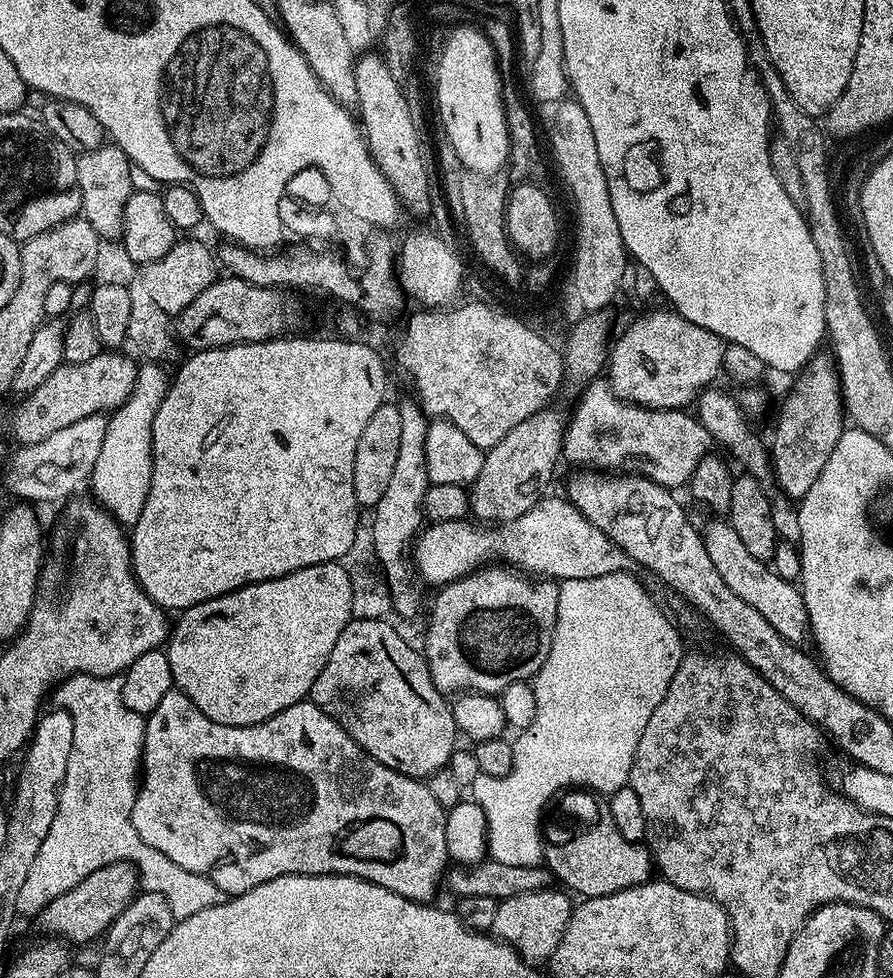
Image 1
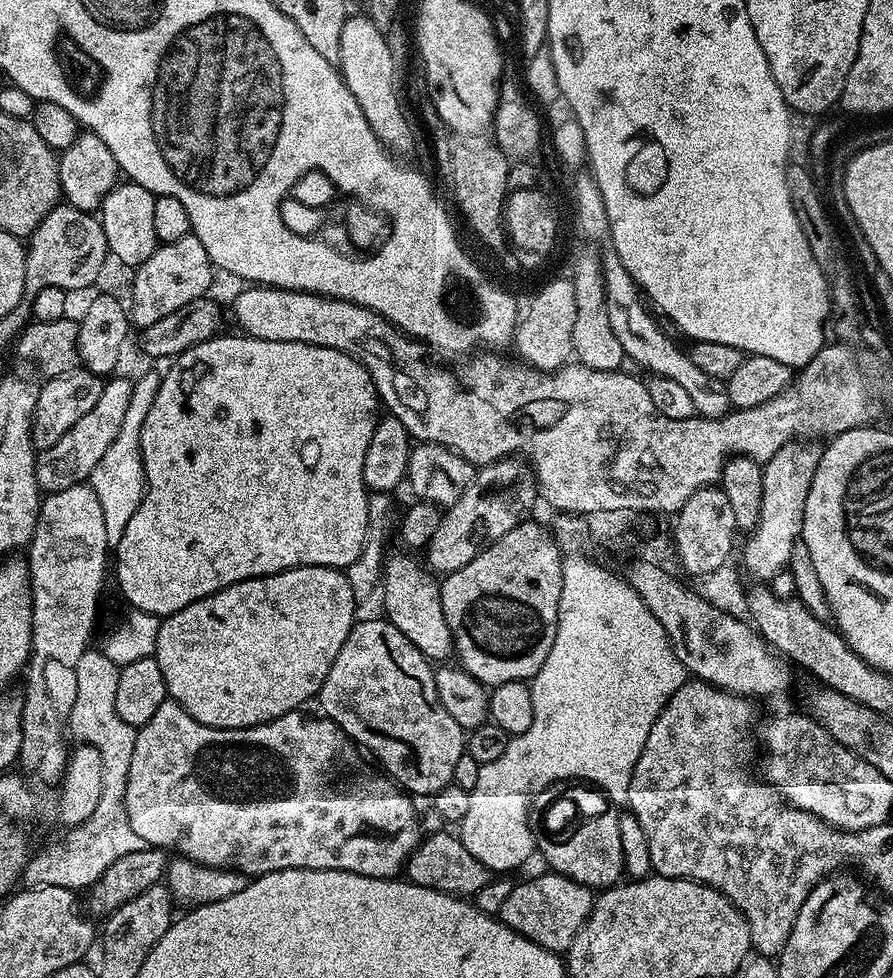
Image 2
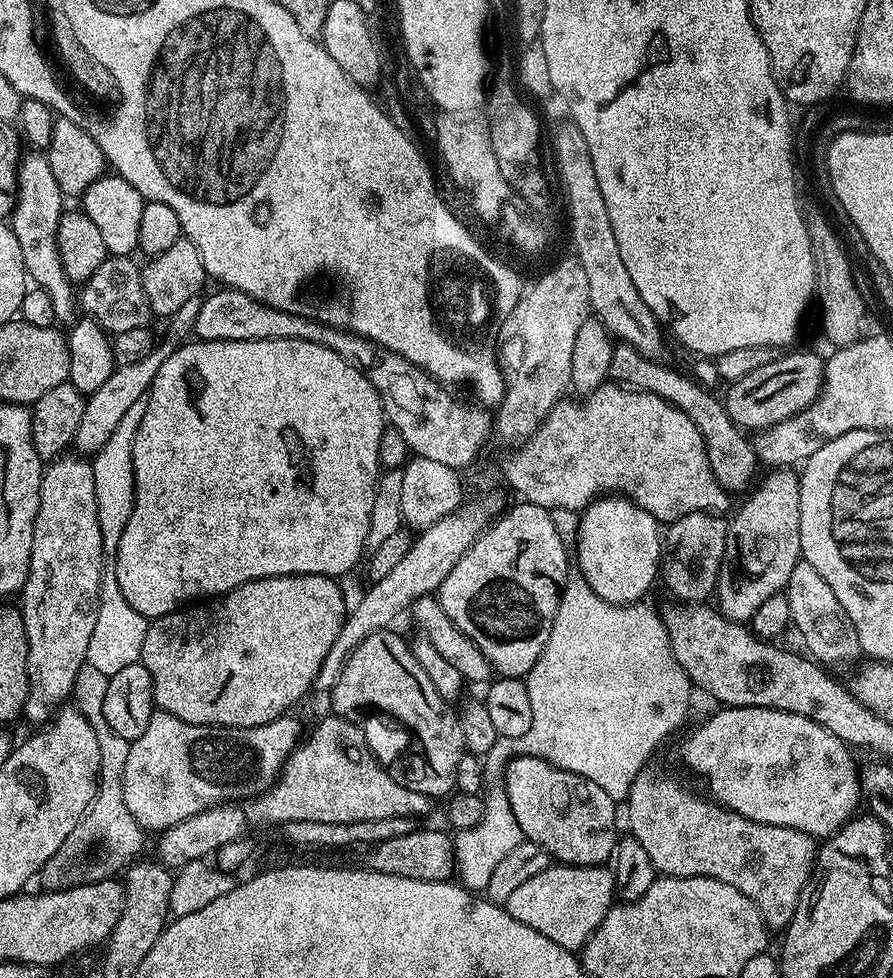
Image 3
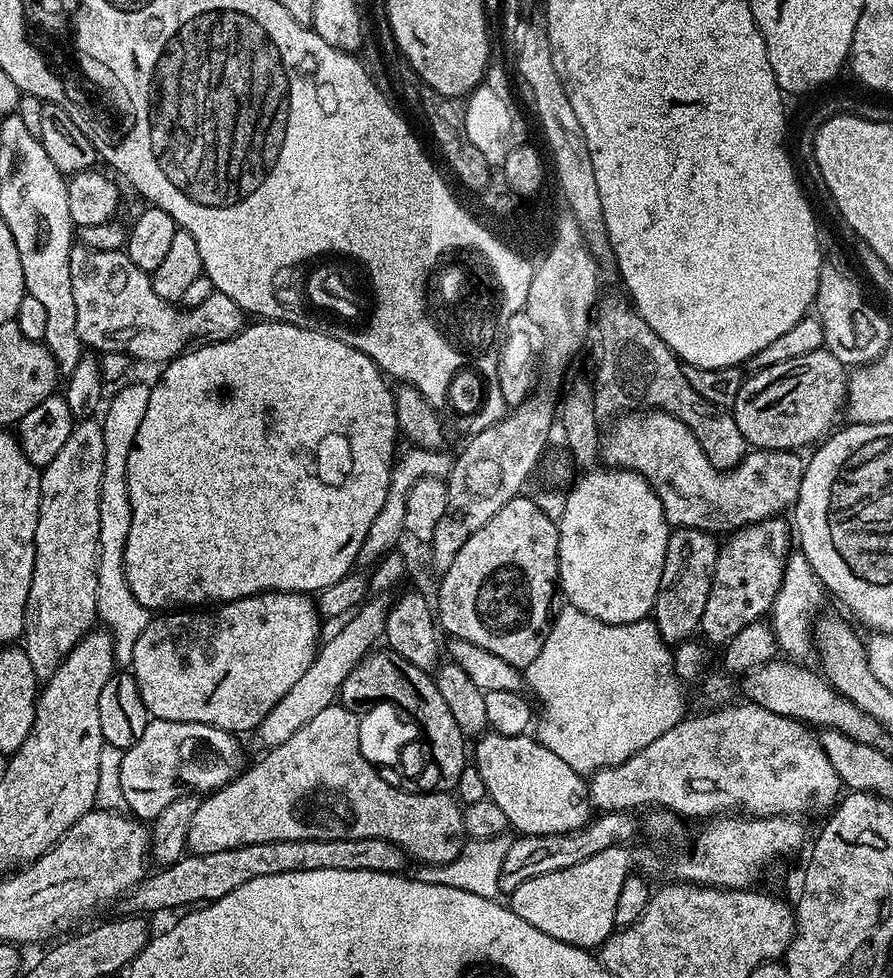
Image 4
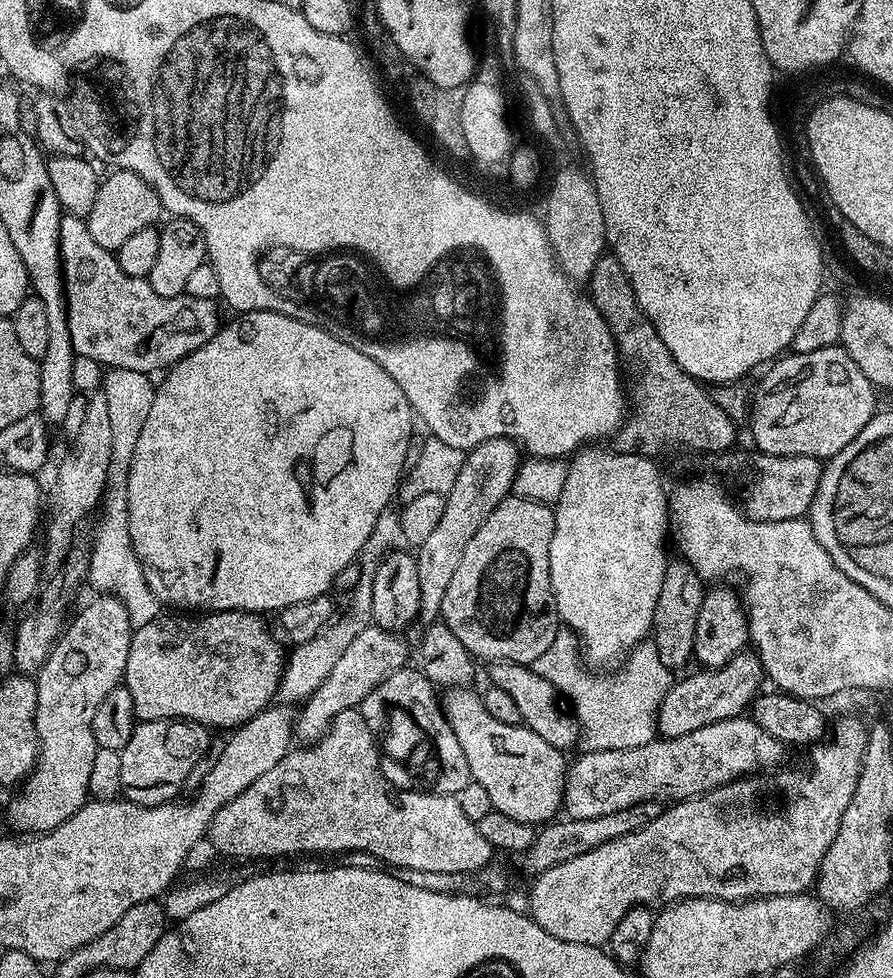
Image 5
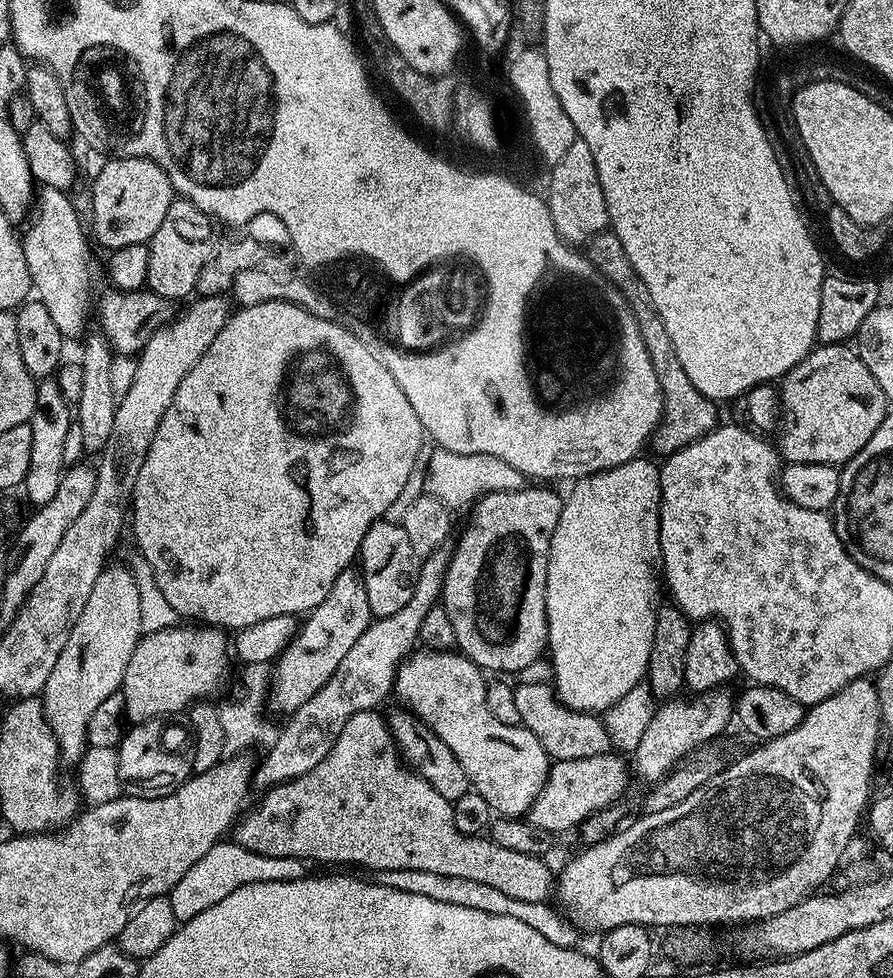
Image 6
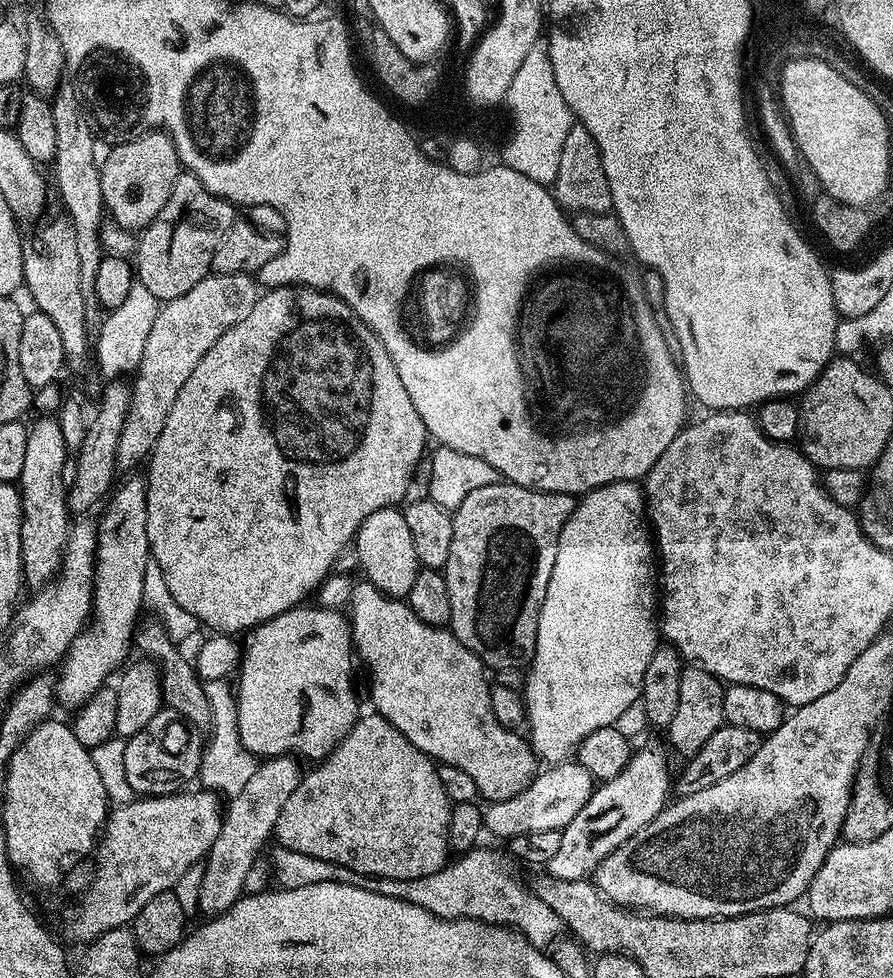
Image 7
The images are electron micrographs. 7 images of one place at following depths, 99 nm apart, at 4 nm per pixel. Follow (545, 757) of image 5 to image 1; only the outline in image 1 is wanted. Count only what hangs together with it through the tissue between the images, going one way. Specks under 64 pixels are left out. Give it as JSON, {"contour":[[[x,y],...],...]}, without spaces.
{"contour":[[[584,790],[565,791],[556,808],[556,824],[549,828],[547,825],[542,832],[543,863],[569,893],[580,898],[614,894],[618,890],[647,884],[654,876],[652,853],[643,843],[635,844],[622,838],[607,807],[595,799],[599,800]]]}

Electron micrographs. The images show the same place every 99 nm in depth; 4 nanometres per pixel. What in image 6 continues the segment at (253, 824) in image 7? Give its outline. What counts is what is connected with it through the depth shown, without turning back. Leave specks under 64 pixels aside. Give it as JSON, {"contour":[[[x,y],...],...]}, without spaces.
{"contour":[[[447,547],[434,550],[434,554],[423,557],[420,562],[420,573],[416,585],[412,588],[412,597],[398,614],[390,614],[373,619],[354,646],[350,646],[342,662],[322,690],[298,706],[296,712],[287,717],[284,726],[279,729],[277,741],[266,748],[264,761],[255,765],[252,782],[260,790],[274,788],[278,784],[286,784],[305,776],[334,746],[338,734],[342,734],[342,726],[354,718],[354,714],[362,714],[379,709],[380,703],[393,691],[396,671],[401,664],[412,655],[420,639],[422,622],[426,614],[441,603],[444,594],[444,575],[448,573],[448,563],[452,561],[452,553]]]}

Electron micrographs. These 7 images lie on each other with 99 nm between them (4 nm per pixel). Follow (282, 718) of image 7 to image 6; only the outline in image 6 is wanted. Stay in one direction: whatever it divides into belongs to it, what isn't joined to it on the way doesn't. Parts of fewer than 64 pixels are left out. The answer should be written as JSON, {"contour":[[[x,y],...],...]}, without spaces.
{"contour":[[[355,567],[342,570],[330,594],[326,594],[319,606],[303,617],[294,638],[276,657],[266,697],[271,711],[273,708],[276,712],[291,714],[304,702],[310,702],[310,698],[322,690],[330,674],[334,674],[338,668],[338,662],[342,662],[350,646],[354,646],[373,619],[363,575]]]}

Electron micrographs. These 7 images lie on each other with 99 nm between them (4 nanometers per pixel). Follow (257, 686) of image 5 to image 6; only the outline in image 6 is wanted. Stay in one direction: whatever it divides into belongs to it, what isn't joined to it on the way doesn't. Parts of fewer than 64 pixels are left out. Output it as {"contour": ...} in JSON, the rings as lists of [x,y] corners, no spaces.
{"contour":[[[177,626],[149,632],[141,635],[130,662],[126,665],[126,674],[122,691],[124,693],[124,714],[133,725],[147,720],[168,718],[171,712],[183,713],[193,702],[204,702],[219,690],[228,676],[228,656],[230,660],[230,640],[223,631],[215,626]]]}

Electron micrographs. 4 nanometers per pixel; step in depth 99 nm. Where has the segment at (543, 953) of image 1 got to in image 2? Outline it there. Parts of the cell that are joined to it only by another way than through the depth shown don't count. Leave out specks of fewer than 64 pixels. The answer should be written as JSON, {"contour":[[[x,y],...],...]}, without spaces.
{"contour":[[[548,870],[545,873],[545,876],[536,876],[533,880],[522,881],[521,884],[513,883],[506,902],[502,902],[498,919],[510,926],[510,930],[530,938],[530,942],[551,952],[564,954],[592,912],[594,892],[560,872]]]}

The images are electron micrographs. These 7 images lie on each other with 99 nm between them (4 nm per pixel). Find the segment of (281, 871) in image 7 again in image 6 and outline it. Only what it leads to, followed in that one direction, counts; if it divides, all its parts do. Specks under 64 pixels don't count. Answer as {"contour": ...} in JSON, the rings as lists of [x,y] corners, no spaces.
{"contour":[[[414,870],[410,876],[412,880],[416,880],[414,891],[422,894],[422,898],[434,898],[434,902],[446,902],[454,906],[470,906],[470,910],[486,910],[486,914],[506,914],[510,918],[518,918],[518,922],[526,922],[526,926],[538,930],[538,934],[542,934],[546,942],[554,942],[554,946],[576,948],[579,945],[581,933],[575,925],[568,923],[555,907],[550,908],[549,903],[518,902],[518,898],[509,898],[507,894],[502,894],[502,890],[494,890],[494,886],[470,882],[470,878],[450,878],[446,874],[426,874],[426,870]]]}

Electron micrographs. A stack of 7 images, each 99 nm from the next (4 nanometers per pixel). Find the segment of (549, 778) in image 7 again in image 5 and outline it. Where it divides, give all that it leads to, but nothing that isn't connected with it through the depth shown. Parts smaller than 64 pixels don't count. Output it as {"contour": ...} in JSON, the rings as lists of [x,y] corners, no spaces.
{"contour":[[[747,715],[710,722],[710,726],[690,730],[690,734],[678,738],[657,738],[646,742],[646,746],[585,751],[584,756],[567,765],[562,808],[571,819],[581,820],[602,818],[602,814],[614,814],[614,810],[626,810],[626,806],[647,800],[688,800],[742,776],[775,769],[785,763],[784,752],[786,745]]]}

